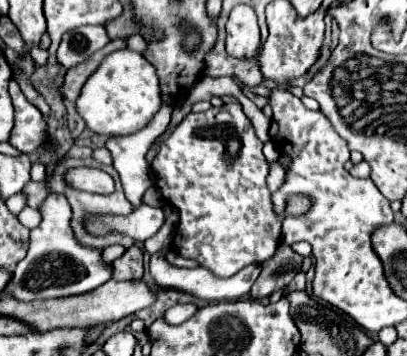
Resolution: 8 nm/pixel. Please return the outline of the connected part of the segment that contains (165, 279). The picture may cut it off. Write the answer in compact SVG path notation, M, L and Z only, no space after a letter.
M160 249L160 251L156 251L156 253L150 255L150 273L152 273L152 279L154 279L156 287L182 289L182 291L186 291L190 295L196 295L202 301L212 301L214 303L214 301L234 301L234 299L244 297L250 291L250 287L254 285L254 281L258 279L260 265L248 265L242 271L238 271L236 275L232 275L228 279L220 279L212 271L208 271L208 269L182 269L182 267L170 265L166 261L164 249Z

